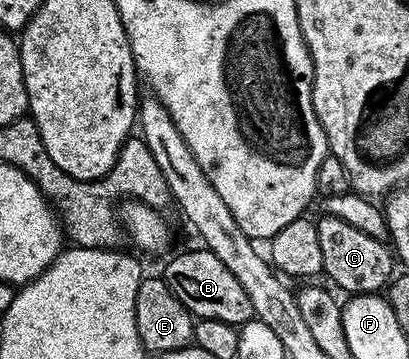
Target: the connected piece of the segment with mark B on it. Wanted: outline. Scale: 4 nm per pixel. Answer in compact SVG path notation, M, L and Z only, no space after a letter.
M209 249L202 251L182 251L166 267L166 284L180 297L195 320L215 319L218 322L243 325L255 318L254 306L244 291L244 285L232 277L232 269L216 257Z

